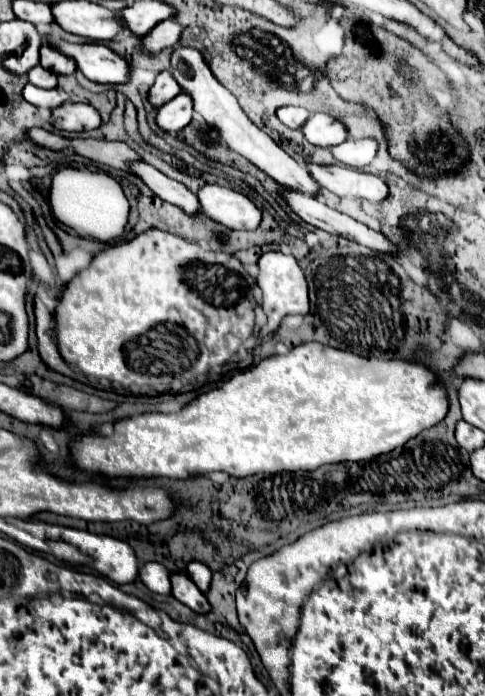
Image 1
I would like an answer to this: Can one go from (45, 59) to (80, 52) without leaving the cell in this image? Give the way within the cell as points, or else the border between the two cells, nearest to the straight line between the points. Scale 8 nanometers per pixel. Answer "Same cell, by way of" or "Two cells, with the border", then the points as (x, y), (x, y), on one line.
Two cells, with the border (43, 44), (48, 44), (50, 47), (53, 47), (58, 53), (62, 53), (62, 55), (65, 55), (66, 57), (73, 59), (76, 62), (77, 68)

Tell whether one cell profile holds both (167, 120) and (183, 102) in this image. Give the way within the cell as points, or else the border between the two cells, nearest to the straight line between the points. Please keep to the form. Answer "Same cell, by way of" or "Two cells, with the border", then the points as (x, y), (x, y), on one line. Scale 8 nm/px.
Same cell, by way of (171, 111)

